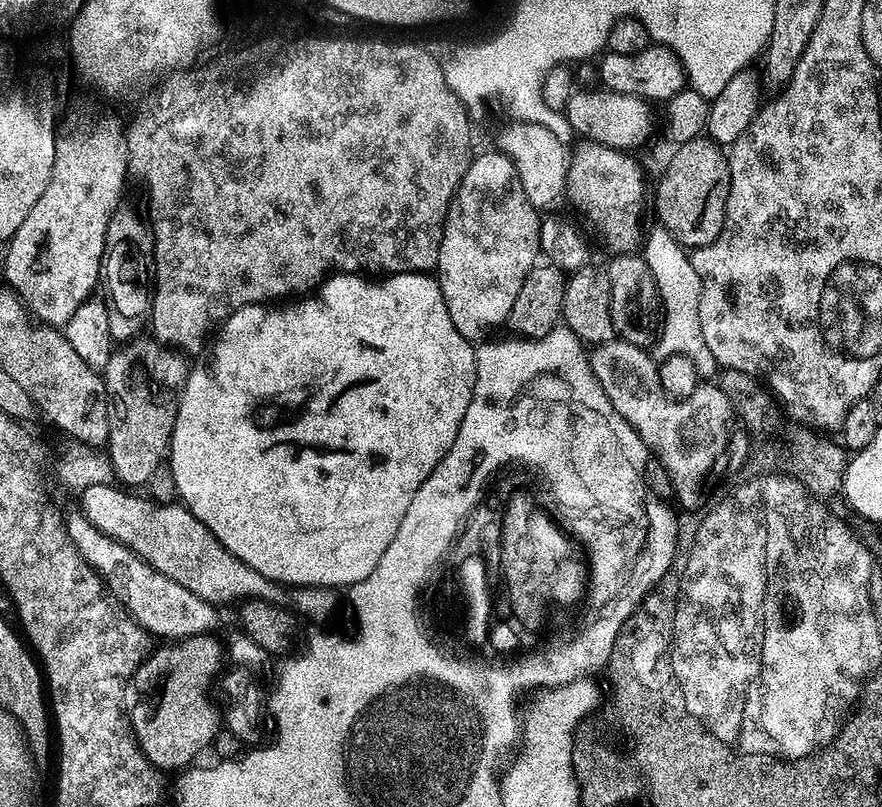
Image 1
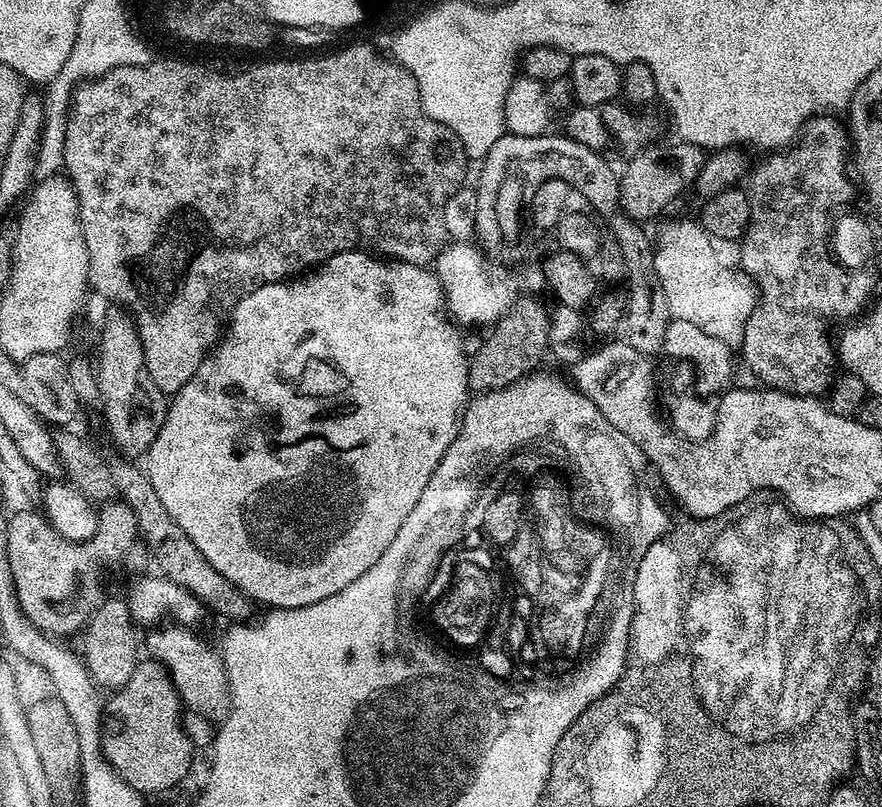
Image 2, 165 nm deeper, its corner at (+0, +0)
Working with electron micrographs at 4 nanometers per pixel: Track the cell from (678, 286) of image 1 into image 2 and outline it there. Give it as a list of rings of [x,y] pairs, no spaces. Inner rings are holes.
[[[674,220],[663,226],[655,243],[654,266],[666,294],[671,319],[694,322],[733,350],[744,343],[744,335],[758,307],[755,280],[739,267],[720,261],[717,245],[697,221]]]

